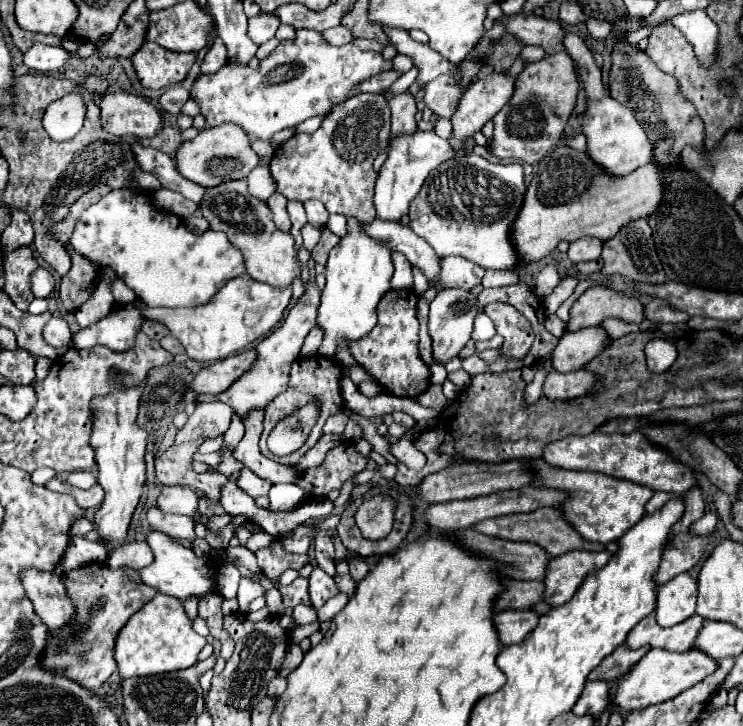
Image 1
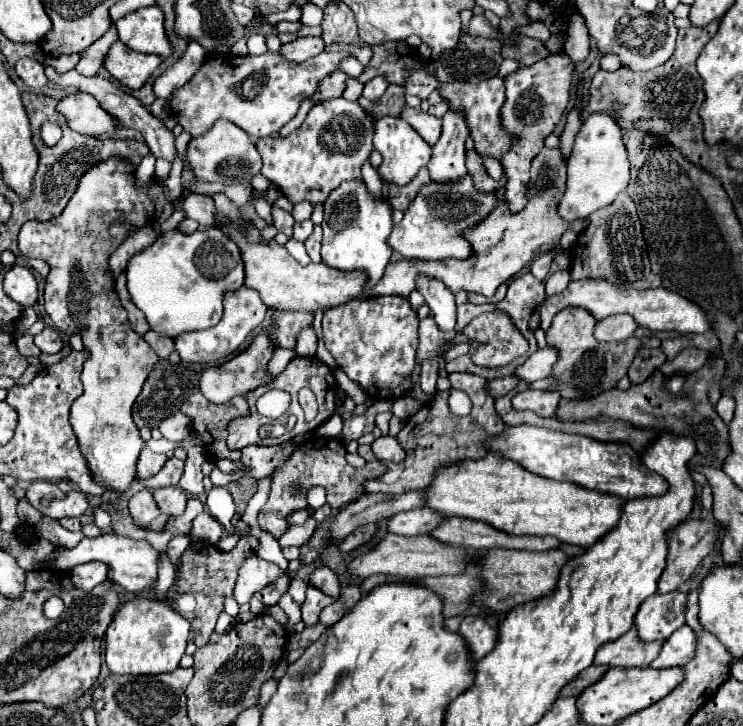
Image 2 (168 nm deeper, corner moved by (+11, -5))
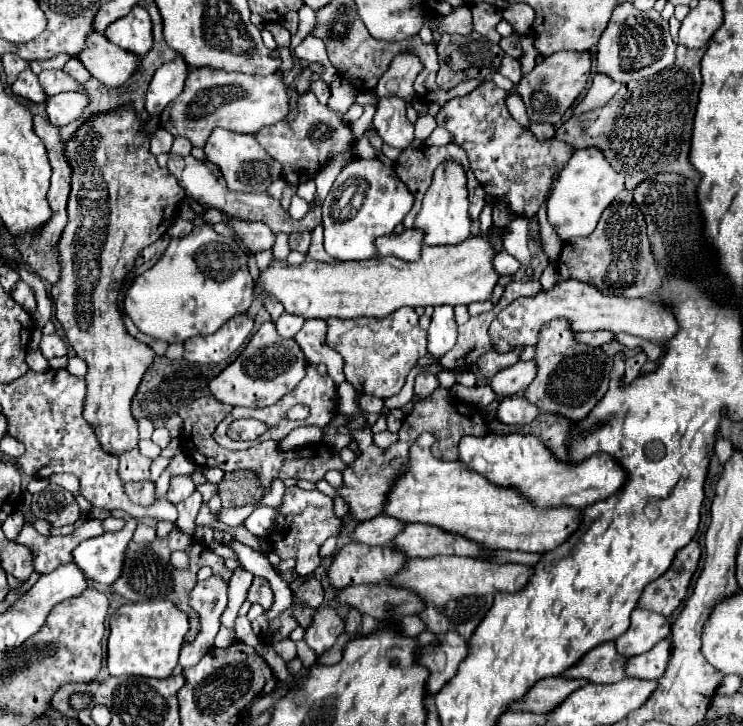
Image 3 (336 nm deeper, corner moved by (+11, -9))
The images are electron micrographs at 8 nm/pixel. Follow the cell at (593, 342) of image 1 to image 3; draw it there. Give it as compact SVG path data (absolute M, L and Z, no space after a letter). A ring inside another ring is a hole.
M517 361L515 365L499 371L491 379L491 387L499 397L509 397L517 391L525 391L537 375L535 361Z

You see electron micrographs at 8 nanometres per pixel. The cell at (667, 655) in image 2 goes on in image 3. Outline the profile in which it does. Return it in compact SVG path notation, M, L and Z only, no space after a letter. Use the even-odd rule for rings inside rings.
M659 641L651 651L629 657L627 675L637 679L659 679L669 663L669 641Z

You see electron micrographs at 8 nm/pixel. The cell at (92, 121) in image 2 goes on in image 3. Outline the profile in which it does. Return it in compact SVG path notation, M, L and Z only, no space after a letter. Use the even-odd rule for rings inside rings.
M59 93L53 97L47 97L47 119L55 127L63 127L67 123L77 121L89 99L81 93Z

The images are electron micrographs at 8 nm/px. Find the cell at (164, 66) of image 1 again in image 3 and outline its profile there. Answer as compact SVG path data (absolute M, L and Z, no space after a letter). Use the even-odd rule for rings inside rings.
M97 31L89 33L87 47L83 53L79 53L79 61L95 79L107 87L121 87L141 65L141 59L137 55L113 45L105 35Z

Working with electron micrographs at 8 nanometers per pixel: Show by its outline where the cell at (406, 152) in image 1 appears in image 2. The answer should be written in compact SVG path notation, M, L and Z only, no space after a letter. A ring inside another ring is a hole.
M385 115L377 119L373 143L375 143L375 149L383 155L379 175L387 183L395 183L395 185L409 183L415 177L415 173L429 163L429 157L431 157L431 147L421 139L421 135L407 121L403 121L401 117L393 117L393 115Z

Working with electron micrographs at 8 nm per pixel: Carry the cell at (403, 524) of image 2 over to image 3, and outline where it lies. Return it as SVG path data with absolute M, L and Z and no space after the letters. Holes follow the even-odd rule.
M379 515L373 517L371 521L359 523L351 537L365 545L389 545L399 533L403 533L403 527L405 527L403 521L397 521L395 517L389 515Z

